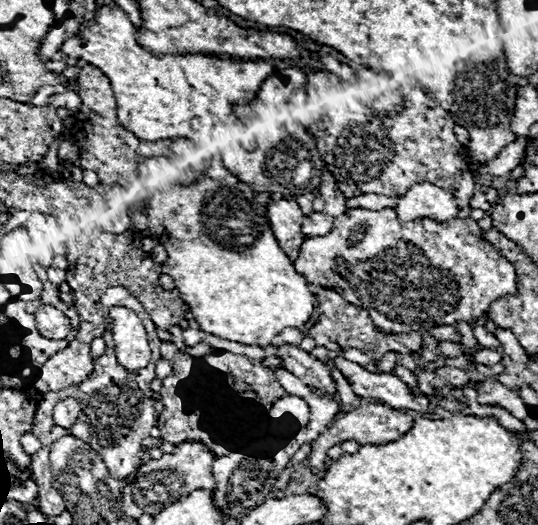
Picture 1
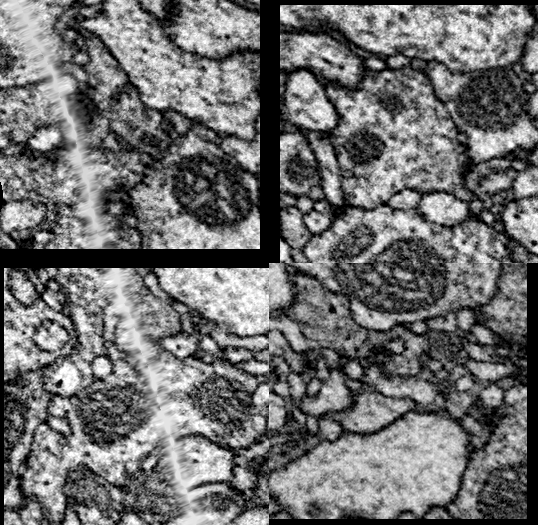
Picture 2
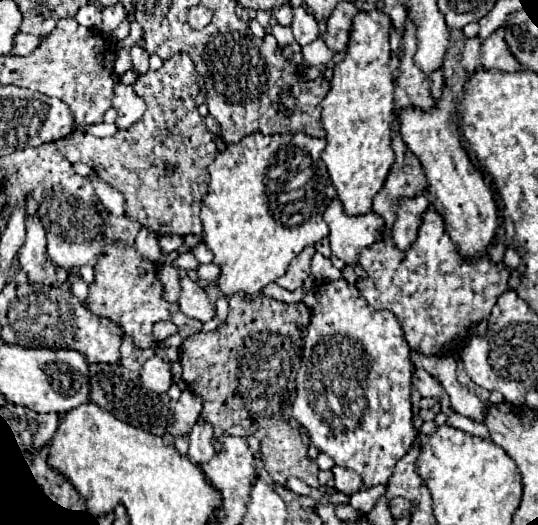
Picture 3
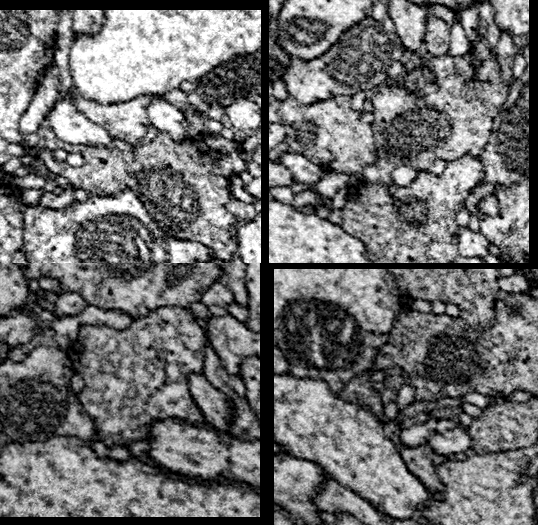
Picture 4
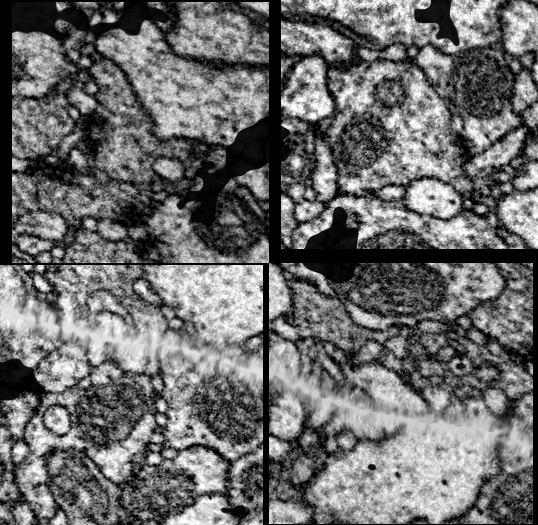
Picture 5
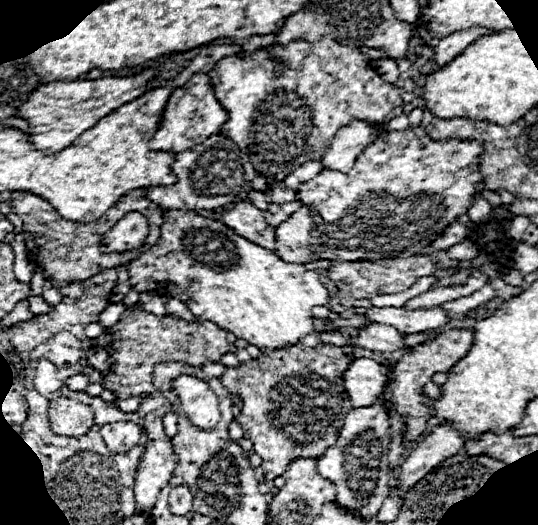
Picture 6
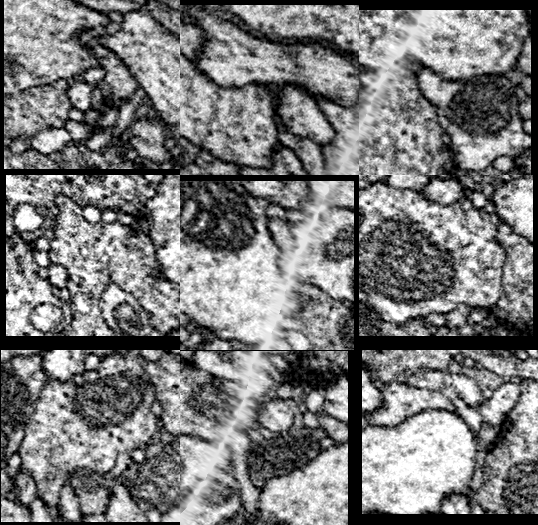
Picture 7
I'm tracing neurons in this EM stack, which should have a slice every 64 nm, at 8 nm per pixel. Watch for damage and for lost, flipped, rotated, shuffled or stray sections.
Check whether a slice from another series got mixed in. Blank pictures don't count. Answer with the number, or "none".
none

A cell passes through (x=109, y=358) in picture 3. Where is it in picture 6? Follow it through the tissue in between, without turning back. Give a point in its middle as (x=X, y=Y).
(x=299, y=503)

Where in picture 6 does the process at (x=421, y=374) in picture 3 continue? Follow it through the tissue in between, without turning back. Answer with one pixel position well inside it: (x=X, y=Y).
(x=348, y=144)

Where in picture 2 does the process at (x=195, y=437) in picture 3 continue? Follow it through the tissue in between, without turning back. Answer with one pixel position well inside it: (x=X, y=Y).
(x=335, y=396)

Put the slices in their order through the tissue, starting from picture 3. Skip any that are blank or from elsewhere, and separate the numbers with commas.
3, 4, 7, 2, 5, 1, 6

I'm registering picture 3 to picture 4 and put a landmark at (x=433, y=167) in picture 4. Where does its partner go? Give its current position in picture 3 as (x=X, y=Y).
(x=86, y=177)

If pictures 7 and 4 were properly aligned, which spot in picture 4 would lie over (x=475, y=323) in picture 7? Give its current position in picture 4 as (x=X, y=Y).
(x=53, y=188)

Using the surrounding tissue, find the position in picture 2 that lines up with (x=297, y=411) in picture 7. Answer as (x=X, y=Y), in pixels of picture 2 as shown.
(x=293, y=403)

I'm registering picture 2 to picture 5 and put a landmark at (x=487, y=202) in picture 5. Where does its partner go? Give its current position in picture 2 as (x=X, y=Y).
(x=488, y=209)

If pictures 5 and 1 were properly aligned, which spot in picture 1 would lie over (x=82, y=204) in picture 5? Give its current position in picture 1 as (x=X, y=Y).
(x=71, y=202)

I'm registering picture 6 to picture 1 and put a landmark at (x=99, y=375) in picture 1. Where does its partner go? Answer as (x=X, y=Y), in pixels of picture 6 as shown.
(x=187, y=454)

